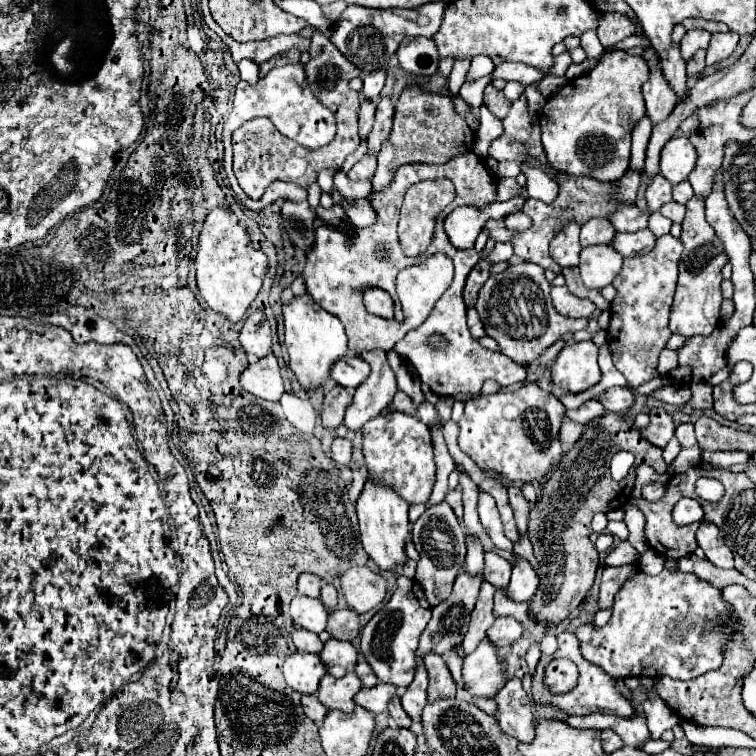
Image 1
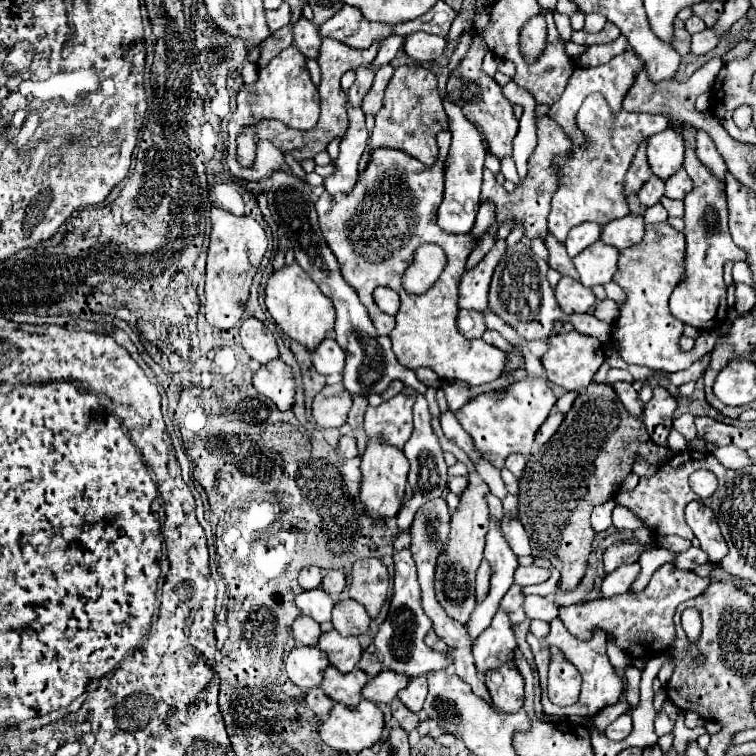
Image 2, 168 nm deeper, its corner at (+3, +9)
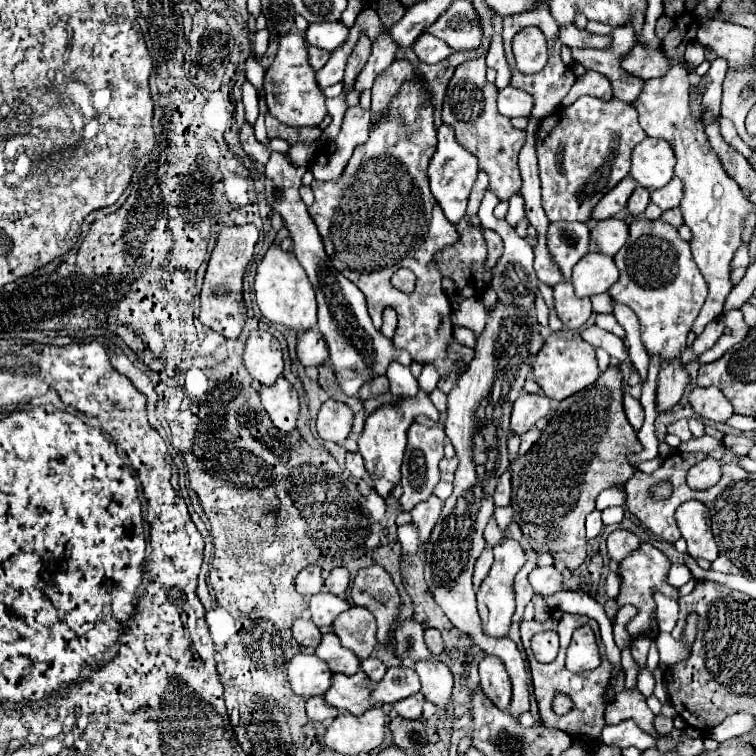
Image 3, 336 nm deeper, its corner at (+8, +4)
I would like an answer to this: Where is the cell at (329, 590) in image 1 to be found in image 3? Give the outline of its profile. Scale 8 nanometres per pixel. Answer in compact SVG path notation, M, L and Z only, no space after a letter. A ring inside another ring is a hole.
M344 567L332 569L332 571L328 573L324 585L326 585L326 589L332 591L334 595L344 597L344 595L346 595L346 589L348 589L348 585L350 585L350 573L348 573L348 569L344 569Z

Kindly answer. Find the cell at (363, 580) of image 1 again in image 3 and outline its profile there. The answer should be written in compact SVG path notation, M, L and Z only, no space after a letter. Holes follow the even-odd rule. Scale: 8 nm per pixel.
M372 565L362 569L352 583L350 595L356 605L366 607L376 617L380 645L390 645L402 599L384 567Z

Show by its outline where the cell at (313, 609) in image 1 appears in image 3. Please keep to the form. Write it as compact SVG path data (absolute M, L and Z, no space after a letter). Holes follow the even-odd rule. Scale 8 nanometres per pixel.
M316 593L312 595L310 599L310 613L312 613L312 621L318 625L318 627L330 627L334 623L334 619L350 609L352 603L348 599L342 599L338 595L332 595L332 593Z

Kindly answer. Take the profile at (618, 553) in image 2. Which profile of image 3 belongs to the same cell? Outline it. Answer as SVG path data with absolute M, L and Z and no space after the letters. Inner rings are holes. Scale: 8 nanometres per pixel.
M616 529L608 535L608 553L610 553L610 559L614 563L620 563L628 553L632 553L634 549L638 549L640 545L640 539L636 533L632 531L626 531L626 529Z

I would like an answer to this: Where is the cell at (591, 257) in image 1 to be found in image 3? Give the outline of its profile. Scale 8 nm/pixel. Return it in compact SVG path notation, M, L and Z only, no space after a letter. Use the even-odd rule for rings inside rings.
M588 253L574 265L570 281L576 297L592 297L608 291L618 281L618 267L604 253Z

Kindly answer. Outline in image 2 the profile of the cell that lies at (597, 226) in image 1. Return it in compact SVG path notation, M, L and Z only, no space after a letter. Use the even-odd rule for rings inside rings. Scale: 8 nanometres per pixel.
M583 222L577 228L573 228L565 240L567 252L569 256L577 256L581 250L585 250L587 246L591 246L593 242L597 242L601 236L601 226L597 222Z

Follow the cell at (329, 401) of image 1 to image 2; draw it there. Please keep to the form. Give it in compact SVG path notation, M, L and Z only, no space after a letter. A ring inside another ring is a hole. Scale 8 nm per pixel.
M343 384L325 386L313 400L313 418L323 428L339 428L345 424L351 408L351 396Z

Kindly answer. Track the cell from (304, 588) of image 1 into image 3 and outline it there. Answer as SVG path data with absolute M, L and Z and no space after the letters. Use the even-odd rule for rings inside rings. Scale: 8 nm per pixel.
M310 565L302 569L296 577L296 591L302 595L314 595L324 589L324 579L322 579L322 569L316 565Z

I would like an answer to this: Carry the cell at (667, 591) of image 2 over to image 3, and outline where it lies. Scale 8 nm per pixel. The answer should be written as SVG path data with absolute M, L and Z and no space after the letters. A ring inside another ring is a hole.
M640 543L640 547L620 563L620 567L618 567L620 593L618 593L616 601L620 605L630 603L638 609L638 615L628 623L628 633L632 637L640 637L640 635L648 633L648 629L650 629L650 617L656 611L656 603L654 603L654 597L652 597L654 589L658 589L660 593L664 593L670 599L678 599L678 589L674 589L666 583L666 573L668 571L670 571L670 559L650 543Z

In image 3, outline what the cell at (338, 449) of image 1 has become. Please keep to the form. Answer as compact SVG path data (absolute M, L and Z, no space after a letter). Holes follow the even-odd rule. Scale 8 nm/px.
M348 453L348 455L346 455L346 469L348 469L350 475L356 477L356 479L364 479L364 477L368 475L360 453Z

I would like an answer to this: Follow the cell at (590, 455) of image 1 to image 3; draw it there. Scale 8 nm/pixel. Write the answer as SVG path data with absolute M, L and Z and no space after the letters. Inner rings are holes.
M608 365L600 379L578 391L576 395L566 397L554 409L546 429L532 449L512 461L512 509L514 521L520 525L524 537L536 551L546 551L554 559L566 563L566 569L578 569L586 559L586 529L584 519L596 507L596 497L614 485L624 485L632 475L634 467L628 463L630 453L640 453L642 445L636 437L636 431L628 425L622 407L622 371L618 365Z

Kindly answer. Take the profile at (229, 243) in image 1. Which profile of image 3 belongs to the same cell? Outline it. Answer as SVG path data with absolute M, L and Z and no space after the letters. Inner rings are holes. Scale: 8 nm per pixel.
M254 225L224 227L212 251L208 271L204 277L200 293L200 321L212 331L224 335L226 339L238 339L246 323L246 305L242 297L242 277L244 269L254 257L254 247L258 241L258 229Z

